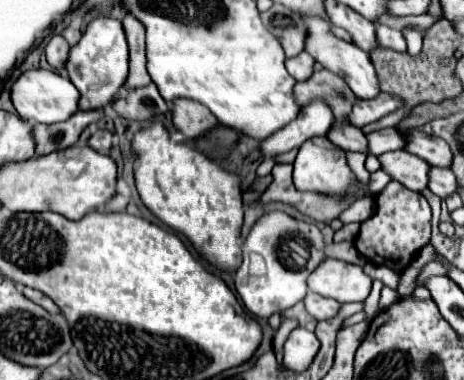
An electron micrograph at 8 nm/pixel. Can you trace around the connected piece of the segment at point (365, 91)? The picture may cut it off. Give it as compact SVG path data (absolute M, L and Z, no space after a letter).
M303 17L307 21L307 29L309 29L309 35L307 35L307 53L317 59L323 67L331 69L333 73L339 73L347 85L351 87L351 91L359 97L359 99L375 99L379 95L379 75L371 63L371 57L369 53L361 51L357 45L353 43L347 43L343 39L337 39L329 29L327 29L327 23L319 21L319 17Z

